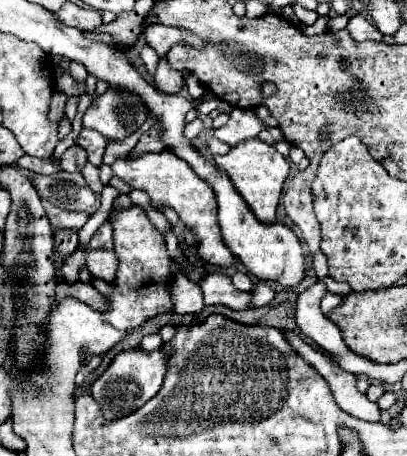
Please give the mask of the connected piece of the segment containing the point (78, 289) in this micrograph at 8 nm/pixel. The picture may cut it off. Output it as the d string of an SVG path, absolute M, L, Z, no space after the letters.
M77 281L77 283L69 286L68 290L67 287L59 285L57 291L59 291L59 295L57 295L57 303L61 303L61 301L67 297L72 297L93 307L93 309L99 309L100 311L106 309L106 298L90 285L90 283Z

